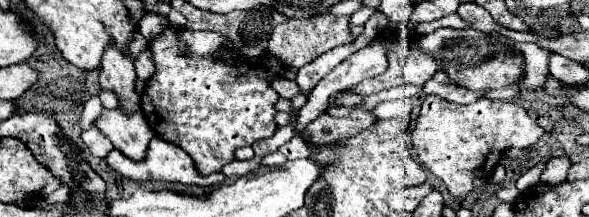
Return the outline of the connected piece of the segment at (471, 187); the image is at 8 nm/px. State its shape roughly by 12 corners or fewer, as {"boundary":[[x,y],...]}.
{"boundary":[[431,95],[411,131],[419,161],[463,199],[505,151],[543,129],[511,101]]}

